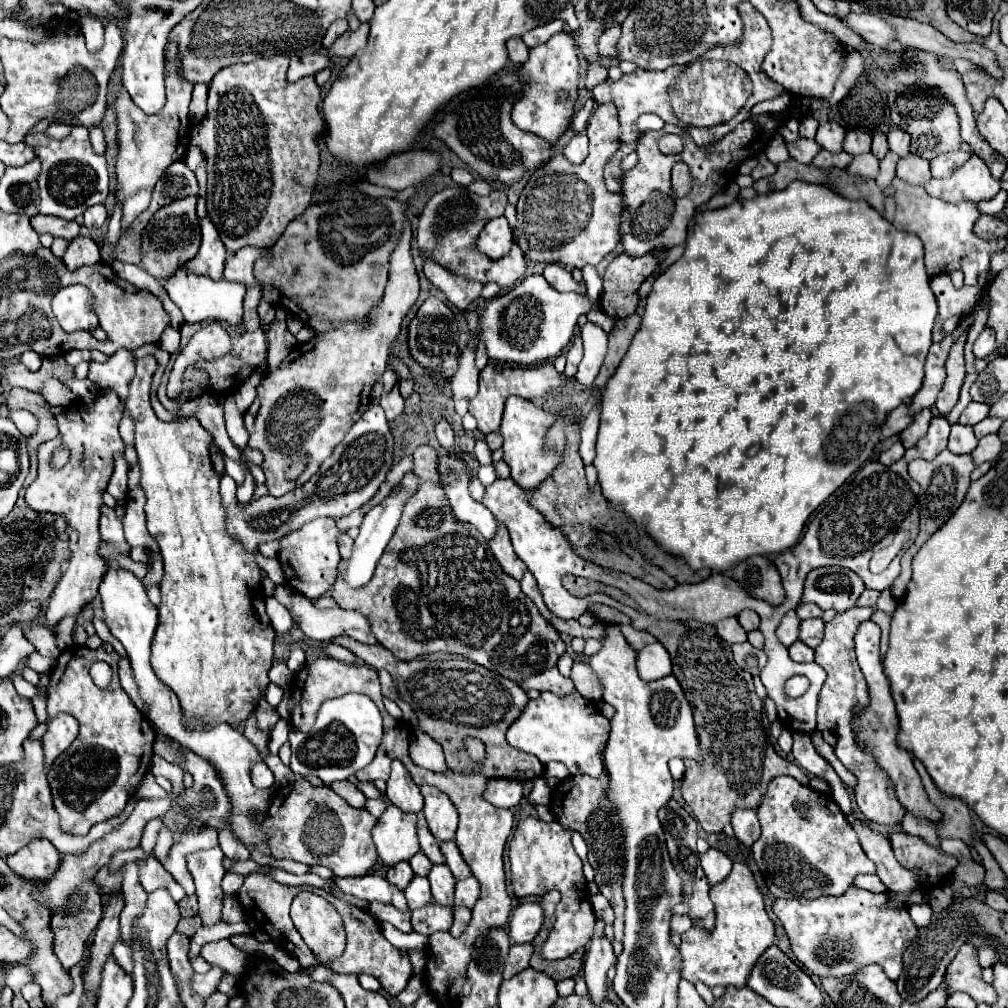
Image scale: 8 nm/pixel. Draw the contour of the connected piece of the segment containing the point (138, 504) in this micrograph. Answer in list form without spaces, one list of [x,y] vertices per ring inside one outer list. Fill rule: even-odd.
[[[137,464],[129,470],[129,498],[127,498],[127,512],[123,518],[123,528],[125,528],[125,538],[127,542],[135,548],[145,548],[145,550],[159,550],[157,542],[151,538],[151,534],[145,528],[145,494],[139,486],[139,468]]]

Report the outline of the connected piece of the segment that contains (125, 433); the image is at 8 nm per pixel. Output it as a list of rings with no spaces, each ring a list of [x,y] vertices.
[[[125,410],[125,416],[123,416],[121,424],[119,424],[119,430],[121,430],[123,442],[125,442],[127,446],[133,446],[133,432],[135,432],[135,426],[133,426],[133,420],[131,420],[131,416],[129,416],[127,410]]]

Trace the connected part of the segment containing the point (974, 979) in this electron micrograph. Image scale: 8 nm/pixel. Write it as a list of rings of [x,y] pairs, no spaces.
[[[963,944],[959,948],[957,956],[947,968],[945,980],[949,996],[955,992],[965,992],[973,996],[975,1002],[985,1002],[985,1004],[995,1002],[995,990],[981,978],[981,968],[979,964],[975,964],[975,948],[971,944]]]

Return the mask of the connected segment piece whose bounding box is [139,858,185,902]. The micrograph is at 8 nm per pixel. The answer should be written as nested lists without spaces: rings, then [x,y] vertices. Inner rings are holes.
[[[147,858],[139,866],[139,878],[145,892],[153,892],[159,888],[165,888],[175,902],[179,902],[185,896],[185,890],[175,882],[175,878],[161,866],[157,858]]]

